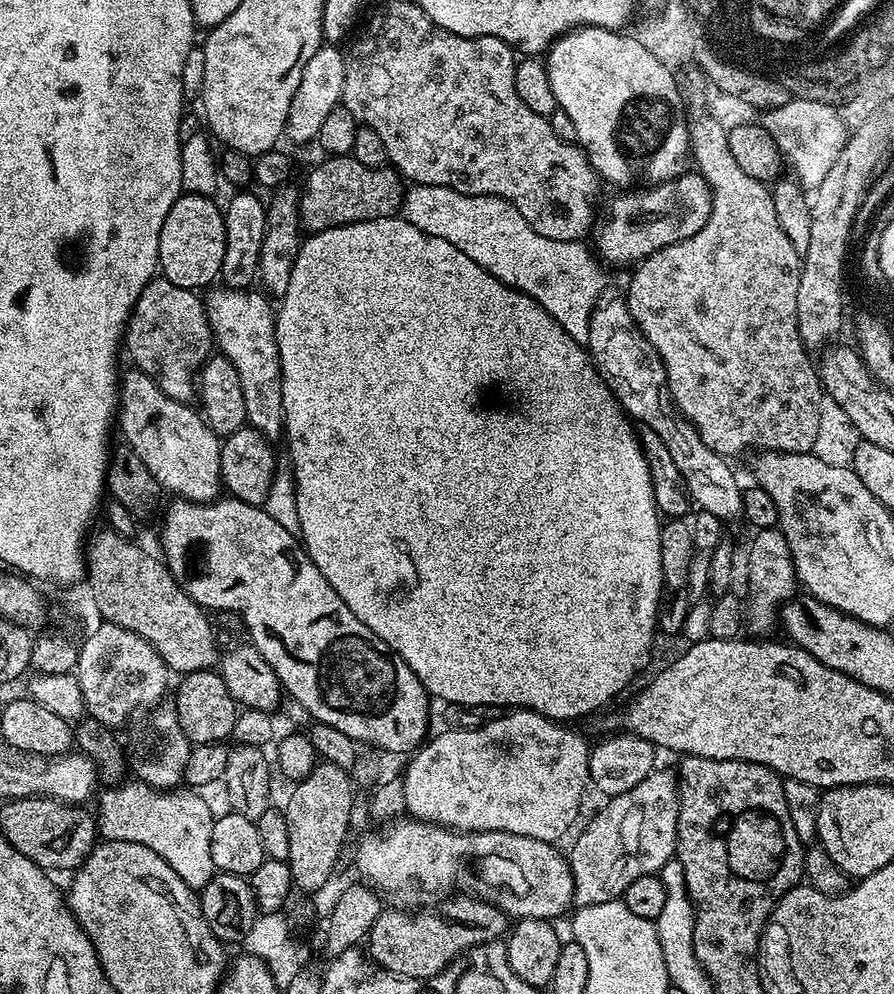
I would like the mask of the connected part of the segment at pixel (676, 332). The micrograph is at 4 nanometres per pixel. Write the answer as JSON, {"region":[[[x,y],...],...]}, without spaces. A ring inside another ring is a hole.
{"region":[[[700,104],[691,105],[690,131],[692,133],[691,159],[694,161],[695,171],[706,178],[708,189],[712,191],[712,209],[710,218],[698,234],[686,238],[677,244],[666,246],[658,250],[653,256],[645,256],[639,261],[636,273],[628,284],[628,296],[626,303],[632,321],[640,328],[640,333],[654,346],[654,350],[664,359],[664,369],[668,374],[668,392],[677,410],[685,420],[689,420],[696,428],[696,433],[719,456],[733,458],[756,448],[760,452],[806,452],[811,453],[814,442],[818,438],[818,418],[820,417],[820,405],[822,403],[822,385],[820,373],[814,360],[811,360],[809,349],[804,347],[800,331],[798,330],[798,282],[800,281],[800,269],[802,256],[794,250],[790,238],[779,225],[778,214],[775,212],[772,193],[769,185],[762,180],[750,178],[738,162],[734,162],[734,154],[730,154],[728,145],[728,128],[706,110]]]}

